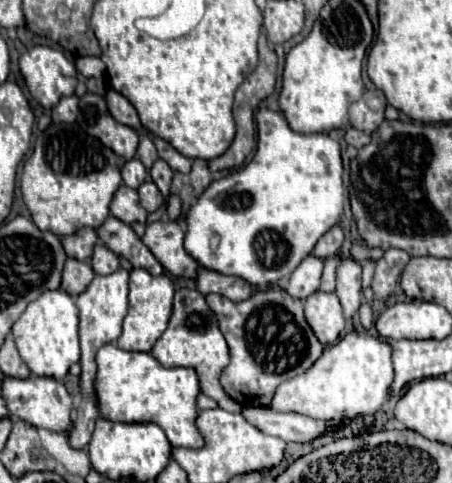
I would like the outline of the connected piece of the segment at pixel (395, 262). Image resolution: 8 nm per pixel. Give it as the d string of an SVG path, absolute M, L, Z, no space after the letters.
M398 248L386 250L384 258L378 260L376 274L374 274L374 280L372 280L372 290L374 290L374 296L378 300L386 300L394 292L398 278L400 278L408 260L410 260L410 256L404 250L398 250Z

